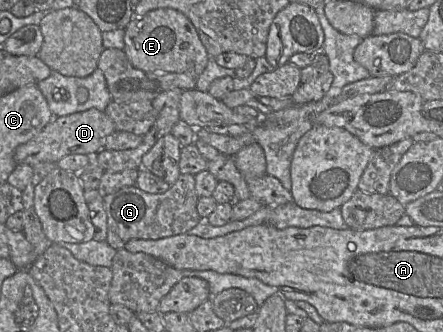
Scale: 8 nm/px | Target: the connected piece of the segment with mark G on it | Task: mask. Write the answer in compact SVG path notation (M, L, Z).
M181 174L163 194L150 194L136 185L123 187L104 196L108 227L106 242L115 250L119 250L131 239L156 240L185 234L201 220L197 210L198 199L195 175L192 174Z

